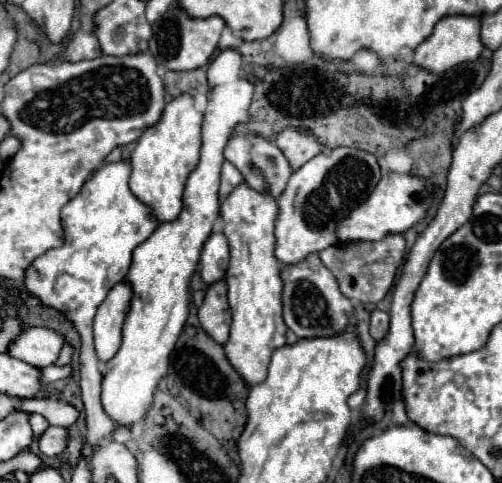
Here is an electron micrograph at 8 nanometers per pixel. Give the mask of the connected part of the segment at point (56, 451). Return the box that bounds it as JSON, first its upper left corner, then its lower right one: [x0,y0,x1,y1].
[39,426,69,458]

